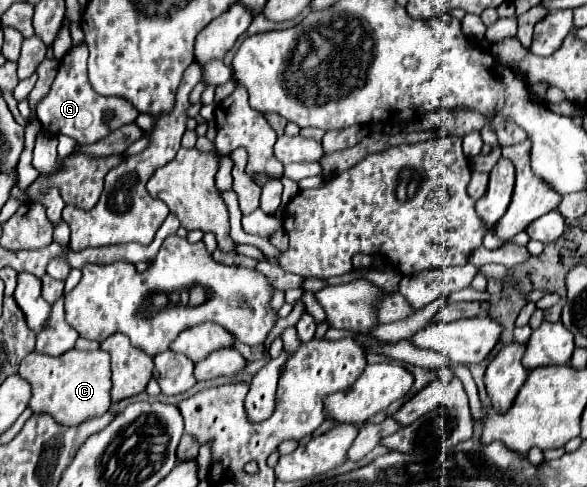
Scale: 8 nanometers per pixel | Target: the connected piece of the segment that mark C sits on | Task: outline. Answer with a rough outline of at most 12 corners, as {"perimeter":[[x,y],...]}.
{"perimeter":[[109,354],[21,360],[29,408],[81,424],[111,406]]}

